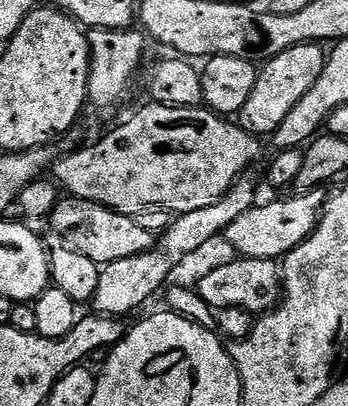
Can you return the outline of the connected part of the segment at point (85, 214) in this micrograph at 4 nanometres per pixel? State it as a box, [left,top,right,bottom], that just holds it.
[47,197,155,268]

